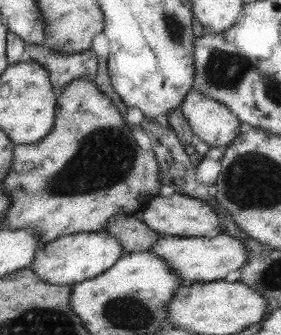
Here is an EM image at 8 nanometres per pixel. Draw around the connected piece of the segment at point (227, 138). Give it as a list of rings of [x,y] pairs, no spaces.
[[[191,88],[179,111],[196,134],[209,147],[226,147],[237,139],[242,125],[221,101]]]

